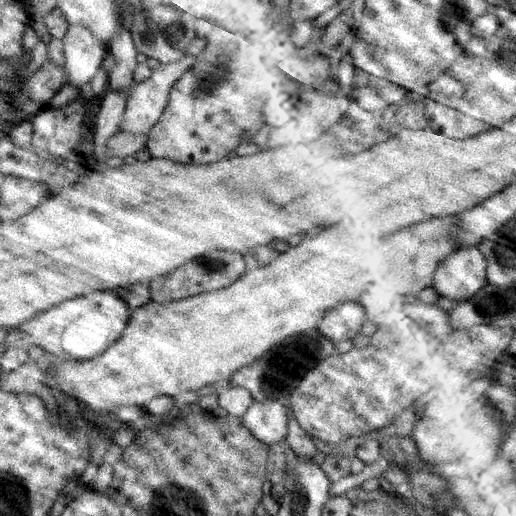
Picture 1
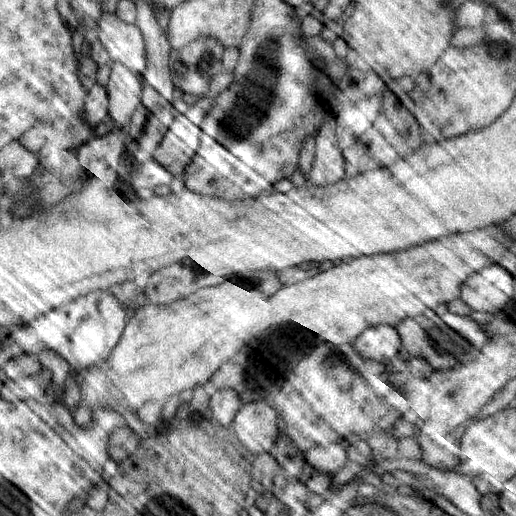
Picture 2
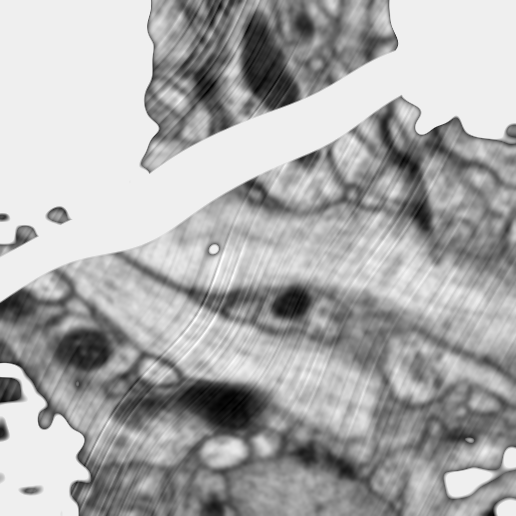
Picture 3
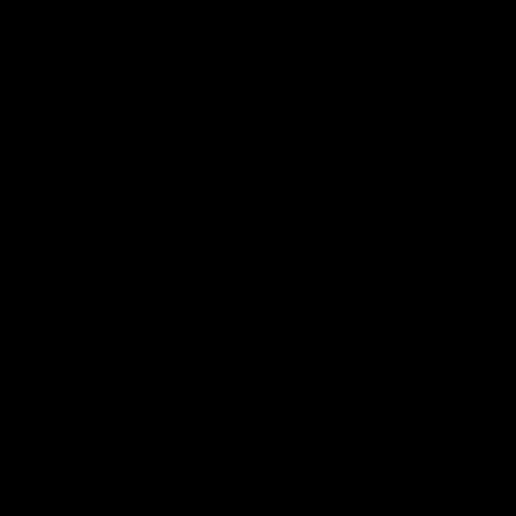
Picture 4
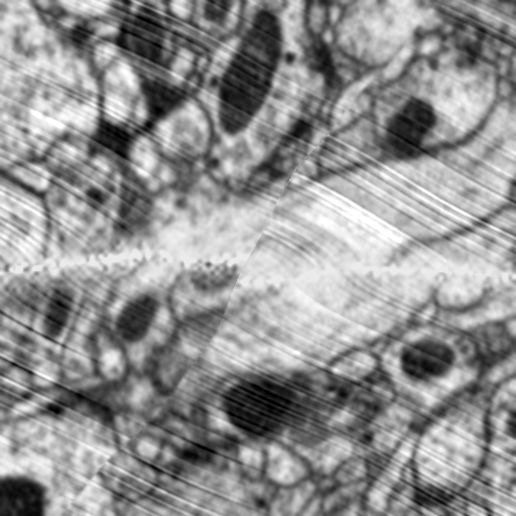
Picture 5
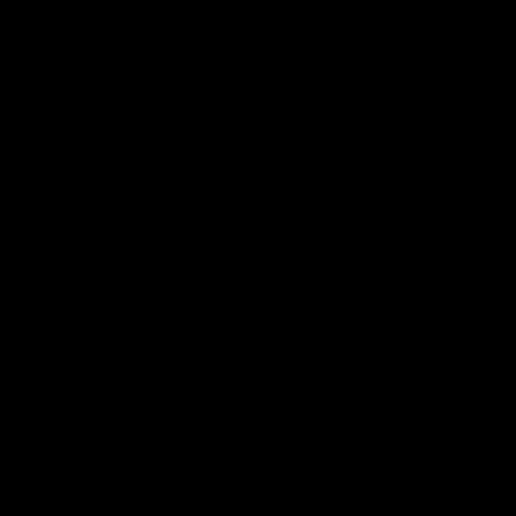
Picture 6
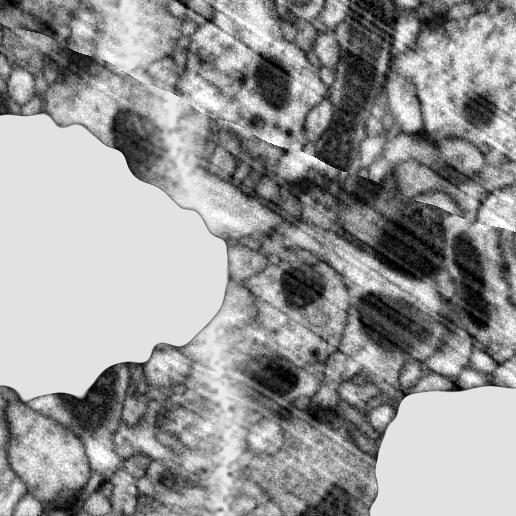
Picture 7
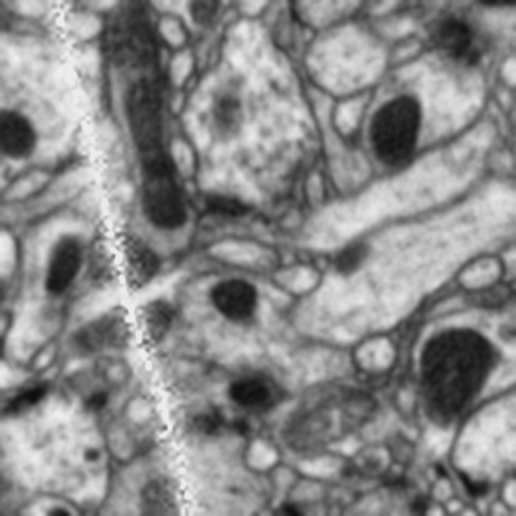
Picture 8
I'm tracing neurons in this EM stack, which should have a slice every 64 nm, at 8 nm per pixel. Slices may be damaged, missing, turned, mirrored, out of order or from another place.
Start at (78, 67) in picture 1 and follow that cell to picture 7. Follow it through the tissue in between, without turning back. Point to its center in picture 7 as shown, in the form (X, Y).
(404, 106)

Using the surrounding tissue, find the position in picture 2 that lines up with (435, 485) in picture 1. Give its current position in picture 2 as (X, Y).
(439, 487)

